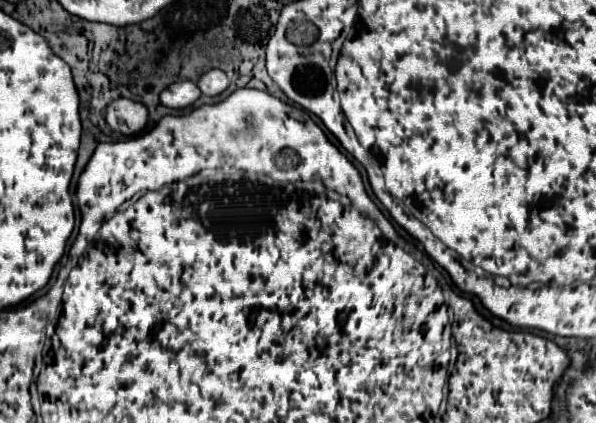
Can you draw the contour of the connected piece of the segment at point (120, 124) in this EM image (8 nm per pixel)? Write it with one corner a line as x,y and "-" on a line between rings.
119,98
119,100
109,104
105,120
107,120
107,124
113,130
119,130
125,136
135,136
147,126
149,112
139,102
133,102
133,100
127,100
127,98

